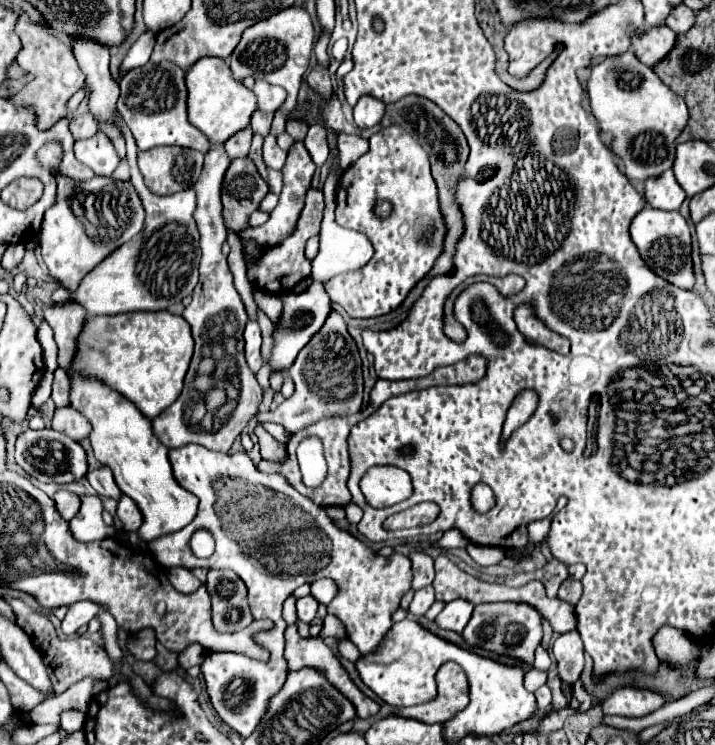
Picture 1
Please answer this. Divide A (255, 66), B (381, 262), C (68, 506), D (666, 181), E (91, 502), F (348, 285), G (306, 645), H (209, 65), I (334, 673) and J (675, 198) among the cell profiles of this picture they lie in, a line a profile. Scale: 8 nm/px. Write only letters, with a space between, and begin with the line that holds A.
A
B F
C
D J
E
G I
H

